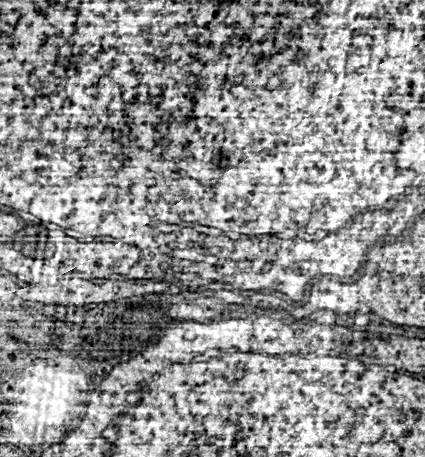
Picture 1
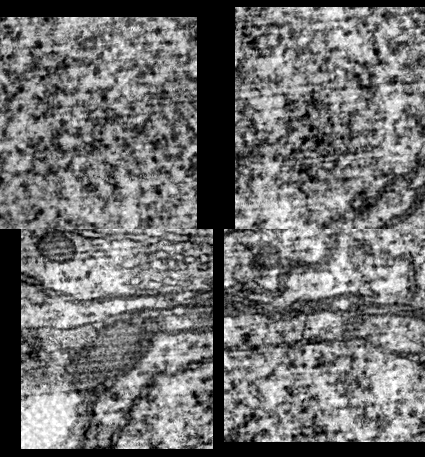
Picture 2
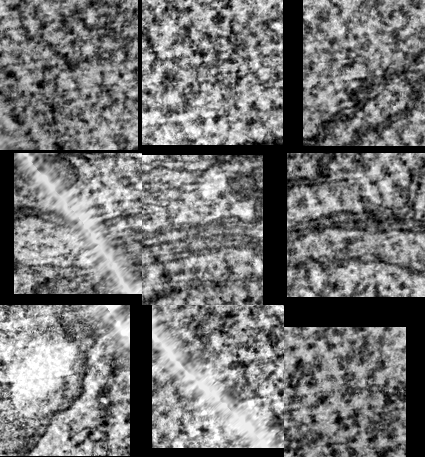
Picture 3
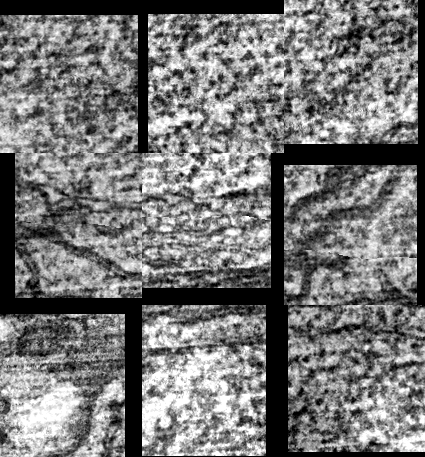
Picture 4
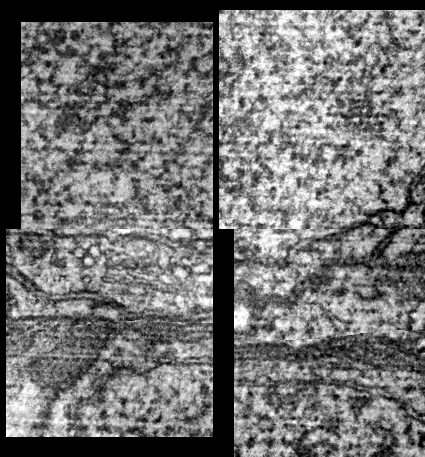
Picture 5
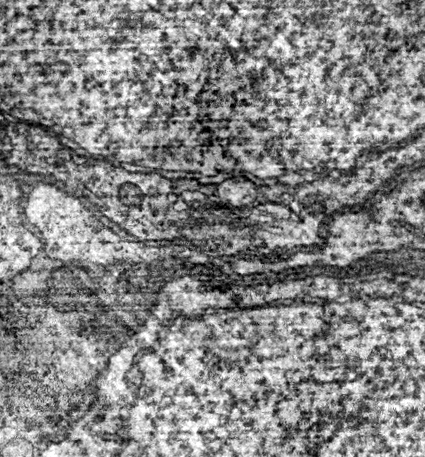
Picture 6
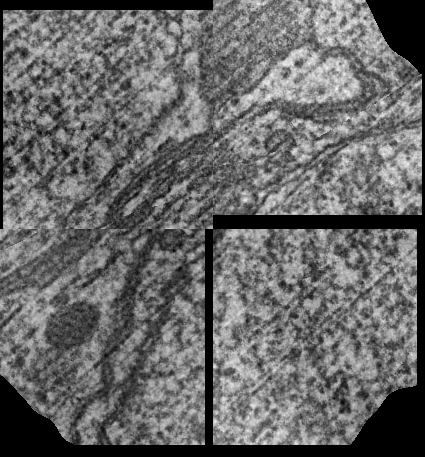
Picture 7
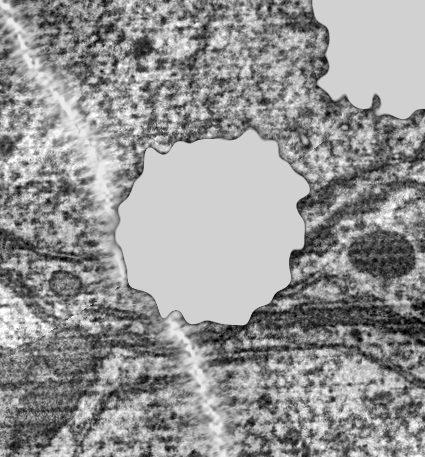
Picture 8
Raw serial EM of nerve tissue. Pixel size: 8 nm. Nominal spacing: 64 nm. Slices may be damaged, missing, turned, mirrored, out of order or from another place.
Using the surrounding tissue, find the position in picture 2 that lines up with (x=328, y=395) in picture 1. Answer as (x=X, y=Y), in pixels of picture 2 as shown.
(x=316, y=383)

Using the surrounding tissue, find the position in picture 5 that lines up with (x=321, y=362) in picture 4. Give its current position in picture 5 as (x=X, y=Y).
(x=284, y=415)

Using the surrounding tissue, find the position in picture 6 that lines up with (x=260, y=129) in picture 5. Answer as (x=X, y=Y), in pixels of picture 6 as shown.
(x=340, y=33)

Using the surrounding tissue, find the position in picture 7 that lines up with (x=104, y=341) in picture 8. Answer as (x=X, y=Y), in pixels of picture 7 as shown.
(x=216, y=101)

